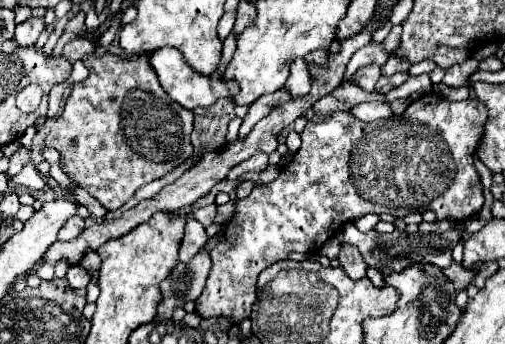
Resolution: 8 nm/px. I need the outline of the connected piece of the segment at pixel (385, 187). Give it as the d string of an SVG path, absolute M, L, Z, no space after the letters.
M429 92L429 94L423 94L421 98L409 102L409 106L405 108L405 112L401 116L391 116L391 118L381 118L381 120L373 120L373 122L361 122L357 118L353 118L349 112L335 112L331 114L329 118L311 118L301 134L301 148L297 150L297 154L293 156L293 160L281 170L281 174L277 176L277 180L273 180L271 184L265 184L265 186L255 186L251 190L251 194L247 198L241 198L235 202L235 214L233 218L225 224L223 228L223 240L211 250L211 262L213 262L213 268L211 268L211 274L209 274L209 280L207 280L207 286L205 286L205 292L199 296L199 300L195 302L195 312L201 316L201 318L211 318L211 316L233 316L235 322L241 322L245 320L249 314L251 314L251 306L255 302L255 294L257 294L257 276L269 266L269 264L275 264L279 260L285 260L291 252L303 252L303 254L309 254L309 252L315 252L319 250L331 236L333 236L333 230L345 222L355 222L359 218L363 218L365 214L391 214L395 218L403 218L411 212L423 212L423 210L433 210L437 214L439 220L455 220L455 222L463 222L467 220L469 216L473 216L475 212L481 210L485 198L483 198L483 186L481 186L481 178L473 166L473 152L483 136L483 126L487 122L487 108L483 102L479 100L463 100L463 102L447 102L447 100L439 100L439 94L435 92Z

